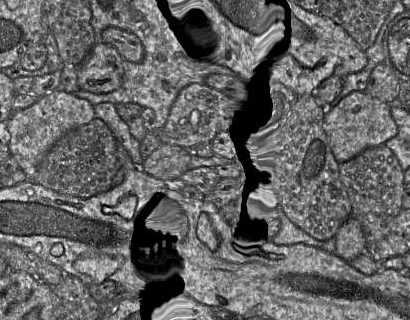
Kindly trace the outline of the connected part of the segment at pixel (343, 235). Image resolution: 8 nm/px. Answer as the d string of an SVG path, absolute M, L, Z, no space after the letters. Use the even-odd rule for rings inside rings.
M356 217L347 218L334 238L334 253L346 262L351 262L359 255L367 252L364 232Z

